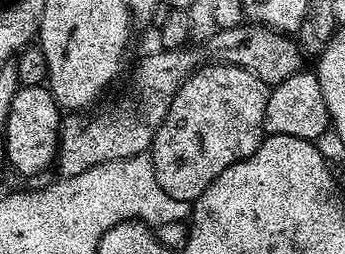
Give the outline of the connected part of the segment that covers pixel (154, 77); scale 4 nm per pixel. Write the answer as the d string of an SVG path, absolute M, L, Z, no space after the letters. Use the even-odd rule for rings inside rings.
M244 24L238 26L237 28L225 28L224 30L216 29L214 33L212 33L211 38L209 40L205 40L204 42L190 45L188 48L184 48L181 50L165 50L162 48L156 49L156 54L147 54L143 59L139 62L139 67L135 70L135 87L132 88L131 91L128 92L127 95L124 96L123 99L120 100L119 103L116 104L112 110L107 110L104 114L99 114L96 118L86 118L88 115L83 112L71 112L66 115L62 119L61 122L61 131L59 133L59 152L55 156L55 160L53 163L54 169L59 169L58 173L62 175L62 177L71 177L77 176L78 173L85 172L86 169L91 169L95 165L103 165L107 161L119 161L122 158L129 157L137 157L139 155L146 155L151 148L151 142L155 139L155 132L158 130L159 125L163 123L163 118L169 112L169 108L173 104L173 100L177 96L177 92L181 88L181 84L185 84L185 80L189 77L190 74L194 74L196 70L201 66L206 66L208 64L226 64L229 66L240 66L241 68L245 68L249 72L253 72L257 77L260 78L261 81L267 83L268 87L273 87L278 84L281 80L285 80L289 76L293 76L299 70L304 69L305 66L305 55L296 39L294 37L288 36L286 34L280 34L278 30L270 30L268 26L260 26L258 24Z

